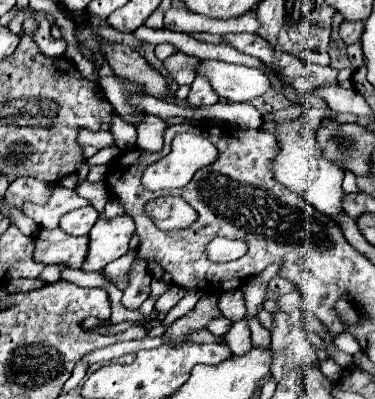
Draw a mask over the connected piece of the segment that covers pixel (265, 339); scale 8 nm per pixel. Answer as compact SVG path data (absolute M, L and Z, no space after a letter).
M255 316L249 320L249 330L251 330L251 340L253 340L253 344L257 344L257 346L269 344L269 340L271 340L269 330L263 328L263 326L259 324L259 320L255 320Z

